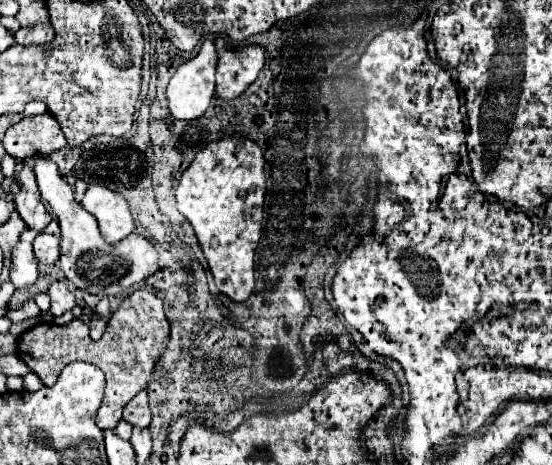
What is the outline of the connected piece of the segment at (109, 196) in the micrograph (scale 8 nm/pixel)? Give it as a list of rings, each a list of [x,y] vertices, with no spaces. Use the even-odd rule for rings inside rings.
[[[92,184],[88,186],[82,202],[80,202],[96,220],[102,232],[102,238],[108,244],[116,244],[128,234],[134,232],[134,220],[128,210],[126,200],[104,186]]]

